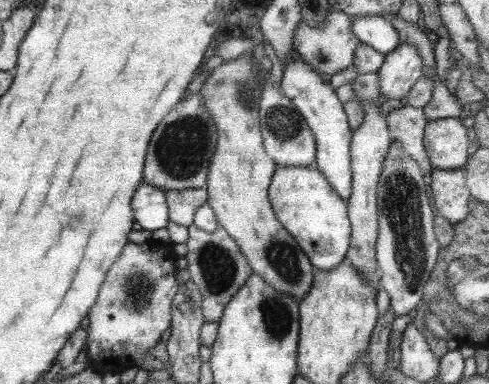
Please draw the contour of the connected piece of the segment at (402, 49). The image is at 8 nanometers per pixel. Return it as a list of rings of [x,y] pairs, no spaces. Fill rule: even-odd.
[[[401,43],[385,54],[385,62],[378,70],[381,96],[404,101],[424,75],[424,66],[425,61],[417,47],[408,43]]]

